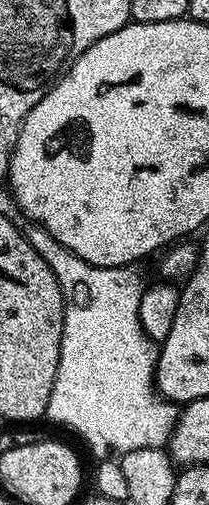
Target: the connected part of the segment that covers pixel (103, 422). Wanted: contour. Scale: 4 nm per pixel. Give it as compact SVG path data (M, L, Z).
M31 223L26 226L25 232L29 243L33 247L33 251L37 251L37 255L41 255L41 259L45 259L45 263L49 263L49 267L53 271L53 275L57 275L57 283L63 292L63 334L61 335L61 355L59 356L59 366L57 367L57 379L53 383L53 391L49 395L49 407L47 408L46 420L56 421L59 425L68 425L89 448L95 449L96 458L107 459L115 455L122 455L129 451L135 451L141 447L153 447L154 449L162 449L171 440L171 432L175 430L175 424L179 418L180 410L177 408L176 402L167 401L164 397L159 396L155 388L155 363L157 360L156 342L150 341L145 335L145 331L141 327L141 319L139 318L139 308L141 307L141 295L145 288L145 281L139 278L138 268L124 267L121 269L110 269L109 267L97 267L85 263L85 259L81 259L73 251L69 251L69 247L65 247L61 243L57 243L57 239L53 239L53 235L49 235L49 231L45 231L45 227Z

